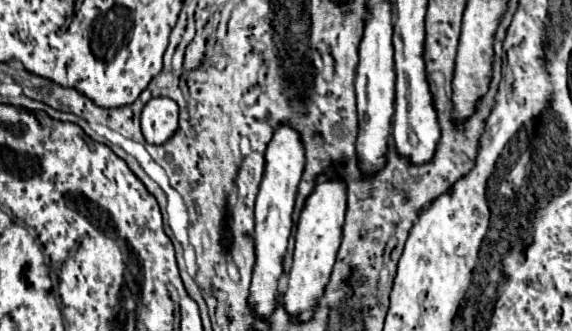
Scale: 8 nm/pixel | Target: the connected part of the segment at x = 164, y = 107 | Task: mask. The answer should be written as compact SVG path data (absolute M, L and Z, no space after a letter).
M168 97L150 99L142 111L142 133L146 143L164 145L178 129L178 103Z

